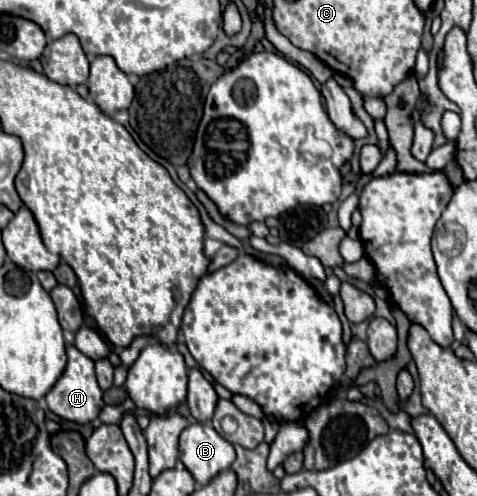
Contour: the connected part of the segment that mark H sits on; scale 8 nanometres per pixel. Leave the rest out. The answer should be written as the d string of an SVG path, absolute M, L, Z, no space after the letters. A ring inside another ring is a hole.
M68 344L66 350L68 350L66 370L60 376L60 380L54 384L54 388L46 394L46 402L56 416L78 422L78 424L88 424L88 422L96 420L100 410L104 408L102 390L100 390L100 386L96 382L96 374L94 374L94 362L88 356L84 356L74 344Z

